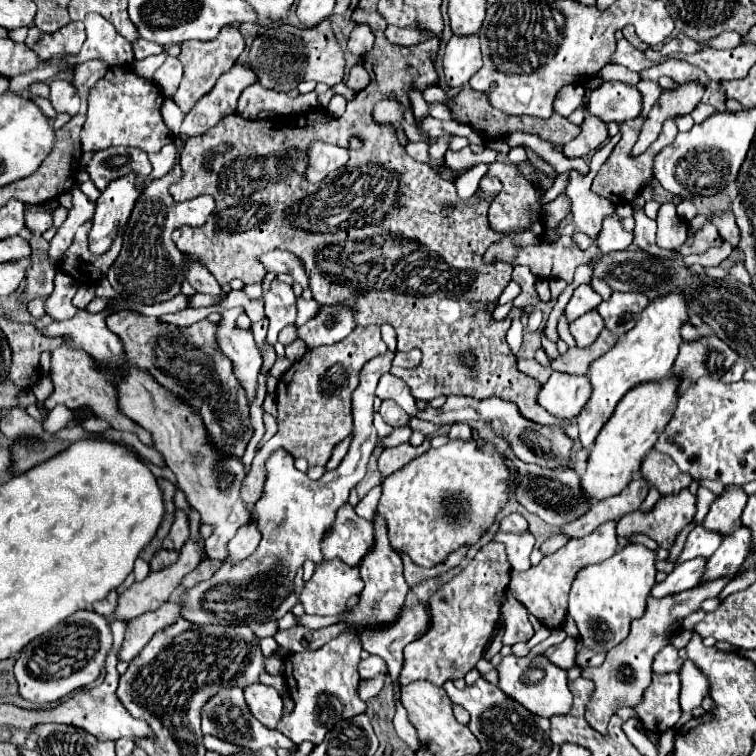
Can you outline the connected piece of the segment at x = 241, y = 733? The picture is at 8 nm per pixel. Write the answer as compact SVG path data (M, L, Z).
M240 687L222 689L218 695L214 695L206 703L204 713L202 713L202 733L220 737L224 741L230 741L230 743L236 743L236 745L242 745L242 747L248 747L252 751L258 751L262 747L286 747L290 751L296 749L294 743L290 743L290 739L284 737L280 731L276 731L276 729L272 731L268 727L262 727L262 723L258 723L258 719L254 719L250 715L250 709L246 707L246 701L244 701L244 695L242 695Z

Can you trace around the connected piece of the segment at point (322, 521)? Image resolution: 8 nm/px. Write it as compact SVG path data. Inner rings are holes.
M386 351L384 355L378 355L366 363L366 367L360 371L360 385L352 395L354 441L348 455L334 471L328 471L322 479L312 481L306 473L294 467L294 457L286 455L286 451L274 451L274 455L266 459L266 491L254 507L258 513L256 527L262 533L258 549L240 563L226 561L222 569L216 571L208 581L188 589L188 595L182 601L184 619L196 625L264 623L288 597L288 581L294 579L298 567L302 567L306 559L322 559L320 541L324 533L332 525L338 507L348 501L350 489L366 475L366 463L378 437L376 427L372 425L374 389L380 375L390 371L392 359L394 353Z

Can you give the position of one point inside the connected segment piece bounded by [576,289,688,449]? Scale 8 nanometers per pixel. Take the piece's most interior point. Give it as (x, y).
(647, 352)

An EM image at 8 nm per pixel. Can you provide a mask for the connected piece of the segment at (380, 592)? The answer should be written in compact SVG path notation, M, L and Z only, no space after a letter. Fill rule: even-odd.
M380 513L376 515L376 519L372 523L374 523L374 533L376 535L374 535L374 547L370 549L370 555L366 555L366 559L362 559L362 565L360 565L360 573L362 573L362 579L364 579L366 587L360 593L362 599L358 603L358 607L336 616L302 615L300 617L302 625L312 627L312 629L320 629L320 627L334 625L338 621L346 621L346 623L356 623L358 627L366 627L366 625L390 623L390 621L394 621L398 617L400 607L402 607L402 603L406 599L406 593L410 589L406 585L406 581L404 581L404 575L402 575L402 557L390 547L386 521L382 519Z

